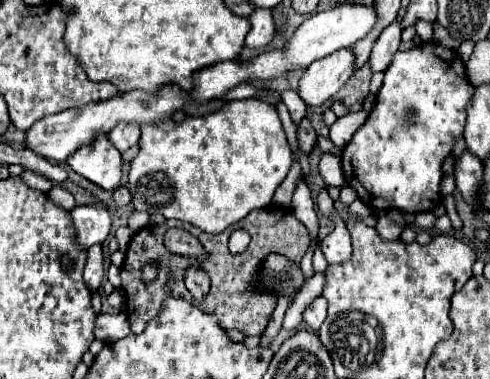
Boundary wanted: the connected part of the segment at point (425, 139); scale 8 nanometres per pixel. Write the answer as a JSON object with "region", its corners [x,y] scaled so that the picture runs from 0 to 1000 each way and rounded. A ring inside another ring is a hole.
{"region":[[[863,111],[831,137],[810,132],[794,179],[786,185],[782,227],[769,248],[769,269],[749,322],[724,348],[720,369],[700,391],[696,433],[704,475],[720,491],[741,533],[761,549],[782,554],[786,544],[822,559],[871,559],[896,533],[896,480],[900,480],[900,427],[920,401],[924,375],[945,354],[949,338],[949,285],[965,248],[965,227],[953,211],[949,174],[933,137],[904,127],[892,111]]]}

